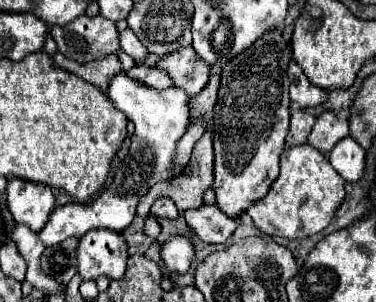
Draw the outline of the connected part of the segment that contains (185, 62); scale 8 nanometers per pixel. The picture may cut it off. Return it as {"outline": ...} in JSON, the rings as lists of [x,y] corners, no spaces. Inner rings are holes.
{"outline":[[[183,47],[171,55],[165,55],[157,67],[163,67],[173,77],[175,85],[187,95],[197,95],[207,85],[211,73],[211,65],[199,59],[193,47]]]}

